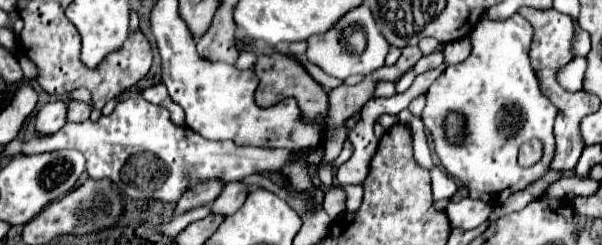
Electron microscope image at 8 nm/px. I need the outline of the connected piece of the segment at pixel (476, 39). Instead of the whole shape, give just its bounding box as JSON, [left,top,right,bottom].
[421,16,559,204]

